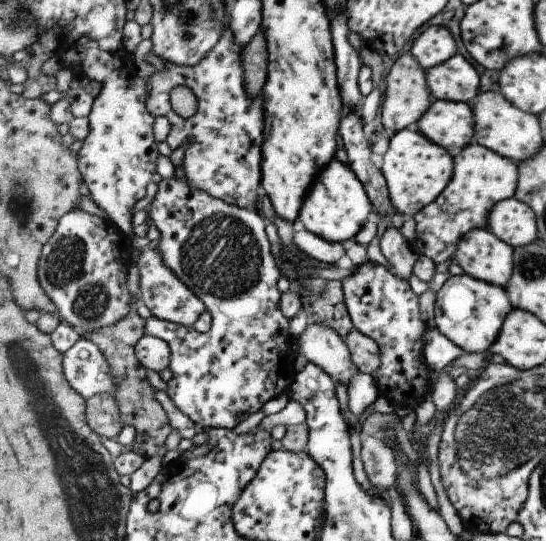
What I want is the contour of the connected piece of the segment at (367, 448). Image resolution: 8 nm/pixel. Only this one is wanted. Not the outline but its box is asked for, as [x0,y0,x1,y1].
[361,436,399,490]

